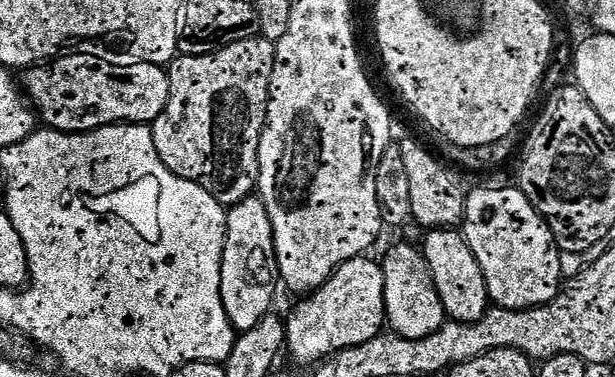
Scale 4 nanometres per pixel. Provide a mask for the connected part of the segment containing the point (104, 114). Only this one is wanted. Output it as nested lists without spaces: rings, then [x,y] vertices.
[[[75,51],[63,54],[56,60],[35,66],[25,73],[24,92],[29,103],[36,109],[41,123],[47,129],[61,134],[81,134],[106,128],[110,124],[149,124],[161,114],[170,97],[170,78],[161,64],[116,64],[102,60],[98,54],[89,56],[86,52]]]

